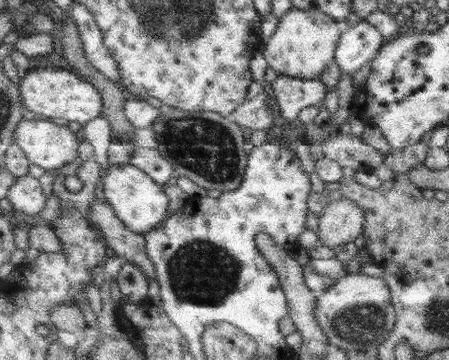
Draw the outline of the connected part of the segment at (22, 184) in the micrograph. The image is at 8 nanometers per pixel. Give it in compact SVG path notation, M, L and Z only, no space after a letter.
M33 176L18 178L17 183L10 188L8 198L13 210L18 210L29 216L39 216L47 206L47 196Z

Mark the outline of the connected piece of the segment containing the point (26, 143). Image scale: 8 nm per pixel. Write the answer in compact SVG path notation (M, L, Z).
M23 119L16 131L15 145L27 153L30 163L58 170L79 158L81 142L67 126L57 126L49 119Z

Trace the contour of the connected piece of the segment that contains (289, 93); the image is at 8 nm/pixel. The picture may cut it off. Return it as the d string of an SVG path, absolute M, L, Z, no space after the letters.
M279 75L268 87L278 103L280 116L289 122L297 119L305 108L321 104L329 87L323 79L291 78L291 76Z

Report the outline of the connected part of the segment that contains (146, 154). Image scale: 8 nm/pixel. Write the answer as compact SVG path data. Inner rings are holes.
M136 148L131 157L130 164L149 174L158 184L166 186L177 177L174 165L157 148Z

